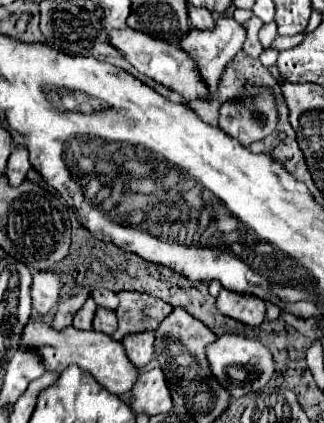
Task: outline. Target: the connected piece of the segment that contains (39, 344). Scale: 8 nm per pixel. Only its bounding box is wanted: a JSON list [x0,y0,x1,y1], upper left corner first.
[19,320,139,394]

